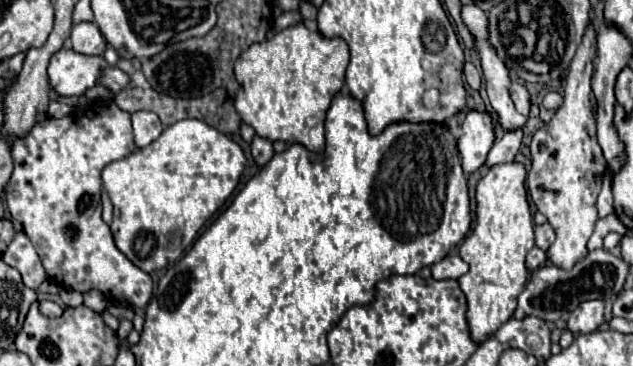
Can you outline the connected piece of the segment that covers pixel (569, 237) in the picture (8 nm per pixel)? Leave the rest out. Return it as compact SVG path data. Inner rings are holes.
M590 23L564 81L564 103L550 123L546 123L546 131L536 131L530 143L532 169L528 173L528 191L538 211L556 231L556 241L546 253L550 261L562 269L570 269L588 253L586 243L594 231L594 223L598 221L596 197L606 171L606 159L596 141L596 117L590 101L596 37L598 31Z

